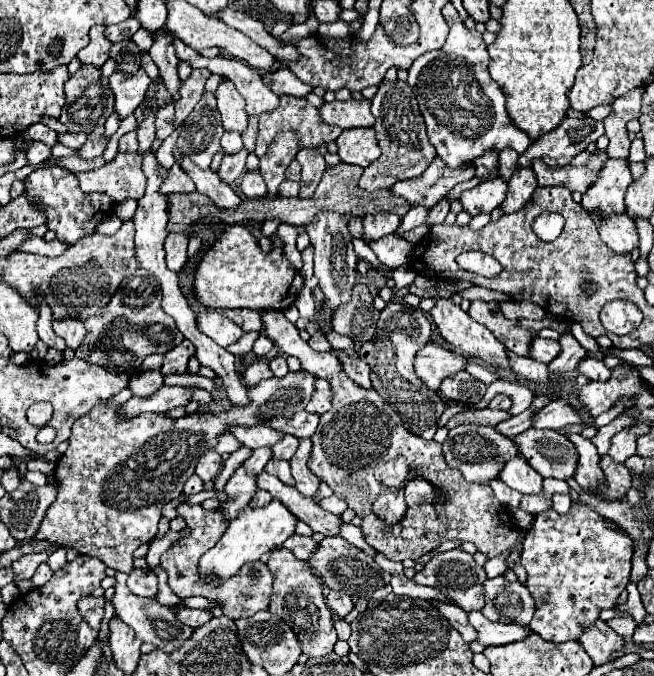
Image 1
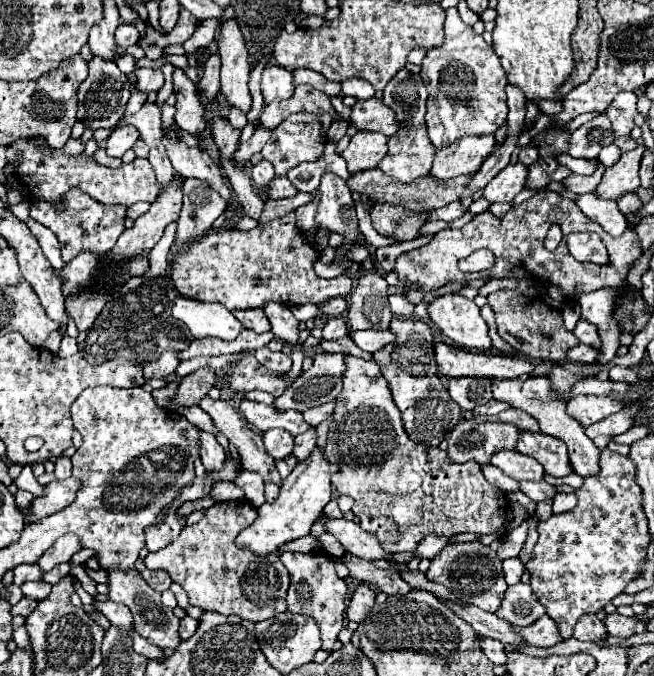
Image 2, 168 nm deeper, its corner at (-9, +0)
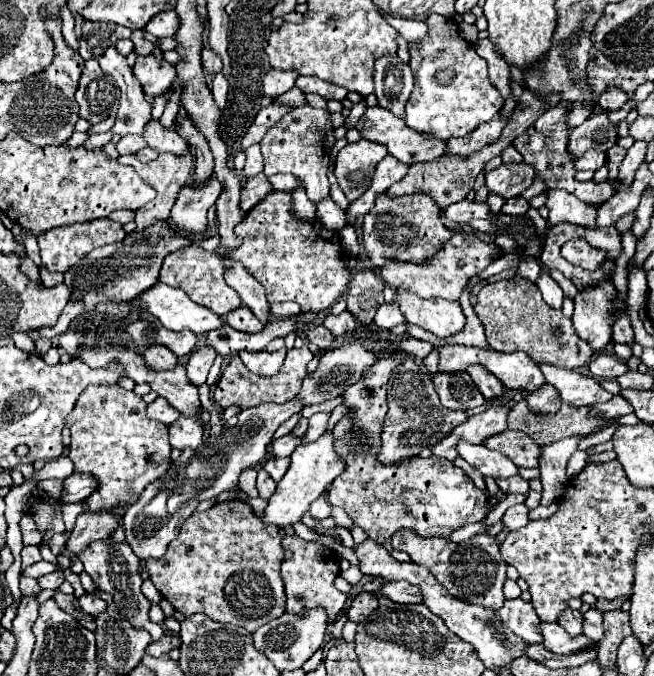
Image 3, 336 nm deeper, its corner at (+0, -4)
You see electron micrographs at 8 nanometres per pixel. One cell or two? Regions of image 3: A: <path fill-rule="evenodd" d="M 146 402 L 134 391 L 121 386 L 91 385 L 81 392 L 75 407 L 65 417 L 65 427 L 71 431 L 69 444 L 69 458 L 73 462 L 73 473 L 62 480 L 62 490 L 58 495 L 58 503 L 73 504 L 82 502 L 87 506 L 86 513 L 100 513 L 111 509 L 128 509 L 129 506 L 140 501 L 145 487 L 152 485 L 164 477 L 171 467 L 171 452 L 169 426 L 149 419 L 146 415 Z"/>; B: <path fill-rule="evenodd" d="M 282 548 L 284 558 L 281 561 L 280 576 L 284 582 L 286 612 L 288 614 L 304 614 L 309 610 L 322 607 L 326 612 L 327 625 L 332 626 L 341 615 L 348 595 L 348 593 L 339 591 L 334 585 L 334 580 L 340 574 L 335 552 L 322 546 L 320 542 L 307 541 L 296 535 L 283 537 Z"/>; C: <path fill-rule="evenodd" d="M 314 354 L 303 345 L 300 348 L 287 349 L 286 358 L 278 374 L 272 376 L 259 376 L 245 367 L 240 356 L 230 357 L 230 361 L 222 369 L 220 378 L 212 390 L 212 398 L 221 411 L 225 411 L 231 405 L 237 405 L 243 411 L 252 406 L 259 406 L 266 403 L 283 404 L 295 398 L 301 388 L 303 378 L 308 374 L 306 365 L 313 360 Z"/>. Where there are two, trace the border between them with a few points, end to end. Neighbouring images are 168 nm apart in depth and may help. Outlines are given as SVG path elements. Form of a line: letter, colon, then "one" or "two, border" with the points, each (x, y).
A: two, border (73, 473), (88, 472), (96, 483), (93, 490), (82, 501)
B: one
C: one

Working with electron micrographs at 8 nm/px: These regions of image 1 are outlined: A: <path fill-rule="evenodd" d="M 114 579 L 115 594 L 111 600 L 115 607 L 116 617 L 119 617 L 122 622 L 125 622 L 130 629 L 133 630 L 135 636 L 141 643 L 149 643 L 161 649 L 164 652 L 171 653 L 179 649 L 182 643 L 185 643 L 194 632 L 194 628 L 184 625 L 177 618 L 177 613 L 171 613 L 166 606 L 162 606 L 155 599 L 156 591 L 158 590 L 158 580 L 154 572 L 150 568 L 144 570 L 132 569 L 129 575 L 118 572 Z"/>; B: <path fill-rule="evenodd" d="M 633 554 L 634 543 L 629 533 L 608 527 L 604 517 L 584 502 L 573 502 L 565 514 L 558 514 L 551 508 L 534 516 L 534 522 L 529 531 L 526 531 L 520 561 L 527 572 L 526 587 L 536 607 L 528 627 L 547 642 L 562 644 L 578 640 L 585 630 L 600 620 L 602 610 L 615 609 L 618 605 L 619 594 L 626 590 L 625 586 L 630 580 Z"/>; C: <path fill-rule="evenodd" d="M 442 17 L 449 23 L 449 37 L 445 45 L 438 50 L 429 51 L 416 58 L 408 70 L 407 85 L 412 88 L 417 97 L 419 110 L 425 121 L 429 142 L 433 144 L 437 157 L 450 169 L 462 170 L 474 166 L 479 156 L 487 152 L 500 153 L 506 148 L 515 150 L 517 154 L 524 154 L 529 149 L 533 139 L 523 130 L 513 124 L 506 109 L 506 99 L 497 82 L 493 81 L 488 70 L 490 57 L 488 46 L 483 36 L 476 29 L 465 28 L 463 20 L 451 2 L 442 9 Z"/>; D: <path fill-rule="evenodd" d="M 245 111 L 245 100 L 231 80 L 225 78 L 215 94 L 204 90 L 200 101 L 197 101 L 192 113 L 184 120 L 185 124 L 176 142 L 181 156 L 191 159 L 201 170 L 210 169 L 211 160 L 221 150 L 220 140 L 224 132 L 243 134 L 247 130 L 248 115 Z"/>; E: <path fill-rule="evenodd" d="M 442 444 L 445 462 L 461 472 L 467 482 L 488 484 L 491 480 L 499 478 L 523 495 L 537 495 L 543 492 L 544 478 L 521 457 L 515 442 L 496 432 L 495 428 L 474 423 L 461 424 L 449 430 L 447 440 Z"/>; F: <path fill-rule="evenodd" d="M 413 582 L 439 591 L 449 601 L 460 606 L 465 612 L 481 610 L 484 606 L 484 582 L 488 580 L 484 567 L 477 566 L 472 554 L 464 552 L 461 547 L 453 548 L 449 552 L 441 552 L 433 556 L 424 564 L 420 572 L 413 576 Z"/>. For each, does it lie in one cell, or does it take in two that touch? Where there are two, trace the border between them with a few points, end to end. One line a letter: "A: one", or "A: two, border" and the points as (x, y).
A: two, border (128, 575), (125, 583), (131, 591), (139, 596), (152, 598)
B: one
C: one
D: two, border (215, 94), (215, 105), (220, 114), (221, 125), (225, 130)
E: two, border (518, 455), (515, 455), (501, 468), (499, 477)
F: one

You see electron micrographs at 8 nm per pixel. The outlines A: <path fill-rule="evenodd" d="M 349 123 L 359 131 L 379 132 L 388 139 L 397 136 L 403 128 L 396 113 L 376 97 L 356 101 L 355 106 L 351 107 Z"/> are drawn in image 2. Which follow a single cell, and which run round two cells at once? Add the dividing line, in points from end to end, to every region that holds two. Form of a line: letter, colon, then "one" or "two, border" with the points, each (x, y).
A: one

